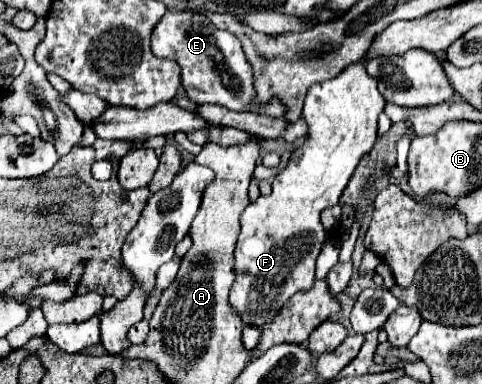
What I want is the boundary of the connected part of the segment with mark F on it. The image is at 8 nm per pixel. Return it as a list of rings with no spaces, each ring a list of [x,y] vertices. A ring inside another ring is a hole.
[[[354,63],[338,77],[308,91],[302,111],[308,123],[304,145],[294,149],[286,167],[274,175],[272,193],[250,203],[240,219],[242,231],[234,249],[236,281],[230,289],[230,307],[244,325],[264,327],[294,293],[308,291],[314,285],[316,257],[326,241],[320,213],[338,205],[356,165],[374,147],[378,115],[384,105],[378,81],[366,73],[364,63]]]

